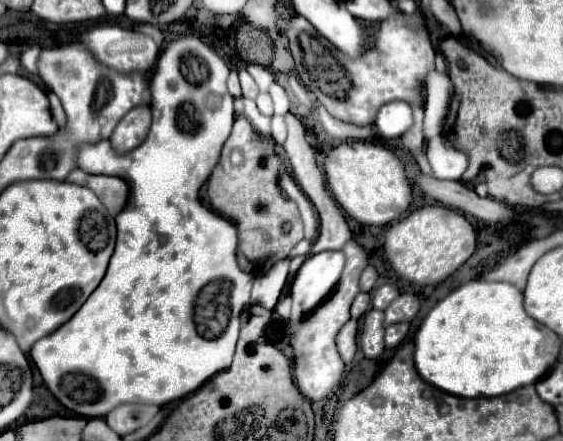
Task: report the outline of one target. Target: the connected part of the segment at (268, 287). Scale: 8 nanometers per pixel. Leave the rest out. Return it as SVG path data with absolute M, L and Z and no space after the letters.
M280 260L268 272L258 274L252 286L252 304L260 304L266 310L274 310L286 284L286 278L288 278L288 260Z

